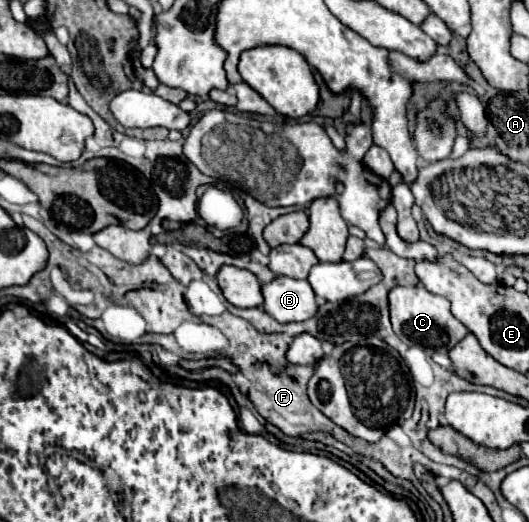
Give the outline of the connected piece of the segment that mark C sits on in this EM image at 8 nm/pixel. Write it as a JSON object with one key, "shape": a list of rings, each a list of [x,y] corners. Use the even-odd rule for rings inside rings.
{"shape":[[[423,285],[393,287],[389,291],[389,311],[395,335],[407,345],[421,345],[423,349],[445,353],[445,349],[449,351],[451,347],[455,347],[469,333],[467,327],[453,317],[449,301],[445,297],[429,293]]]}

